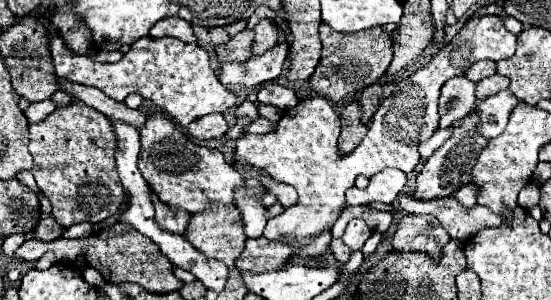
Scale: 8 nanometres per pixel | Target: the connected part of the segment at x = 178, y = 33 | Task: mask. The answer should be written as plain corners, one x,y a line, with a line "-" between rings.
167,17
167,19
161,19
159,23
155,23
149,31
151,37
167,37
167,35
173,35
181,41
187,41
187,43
197,43
197,37
193,35
191,31
191,25
181,19
181,17

